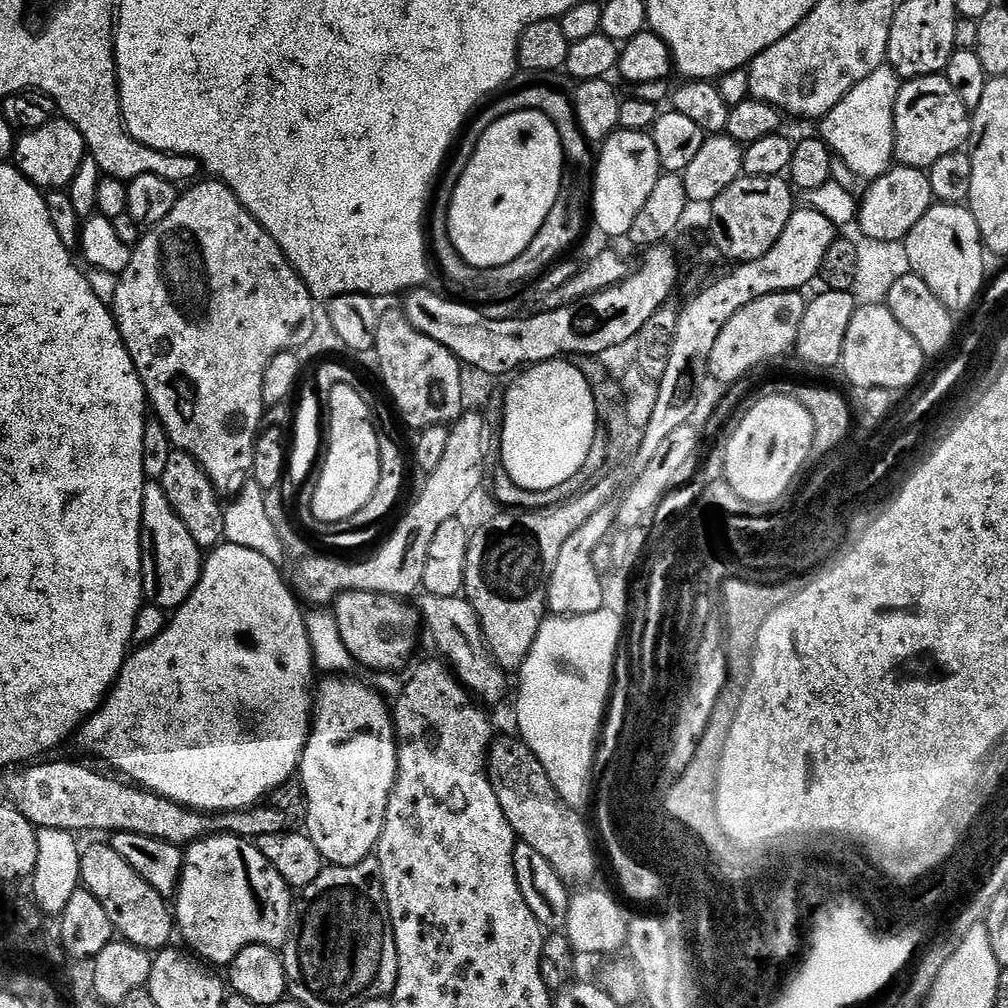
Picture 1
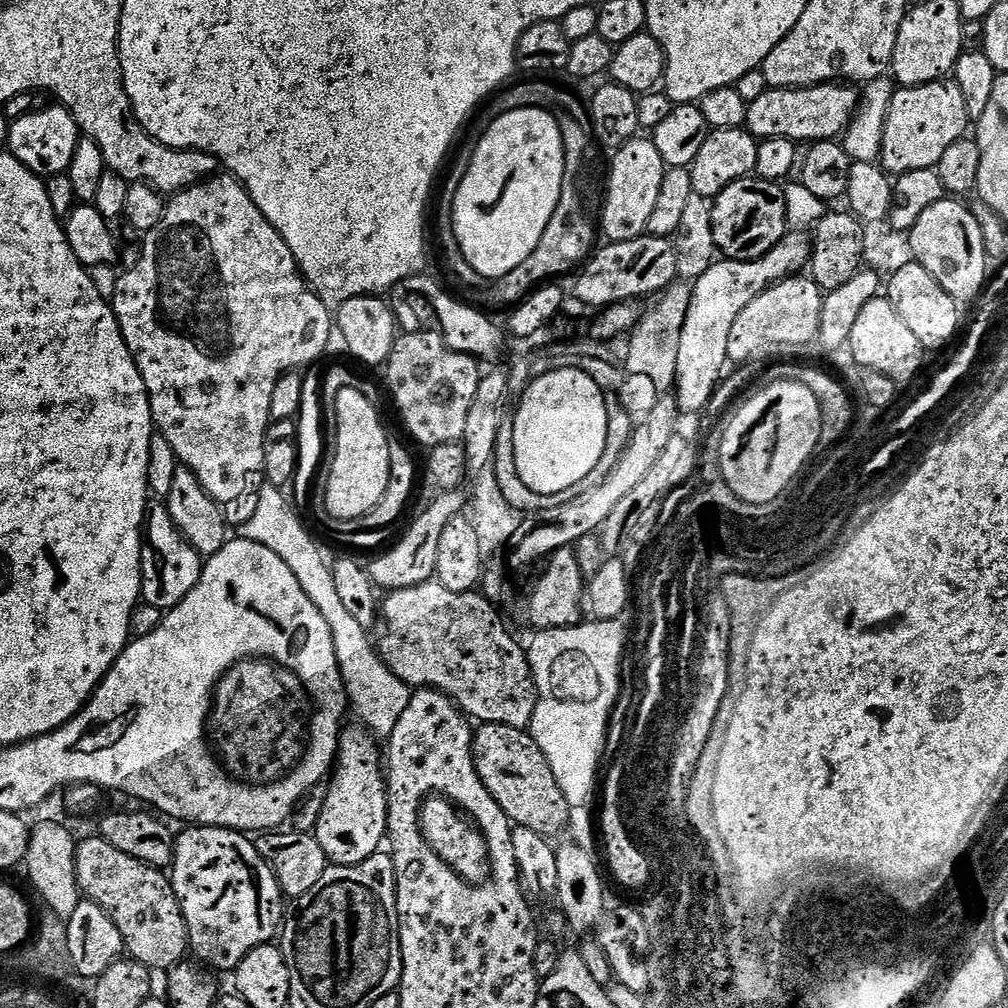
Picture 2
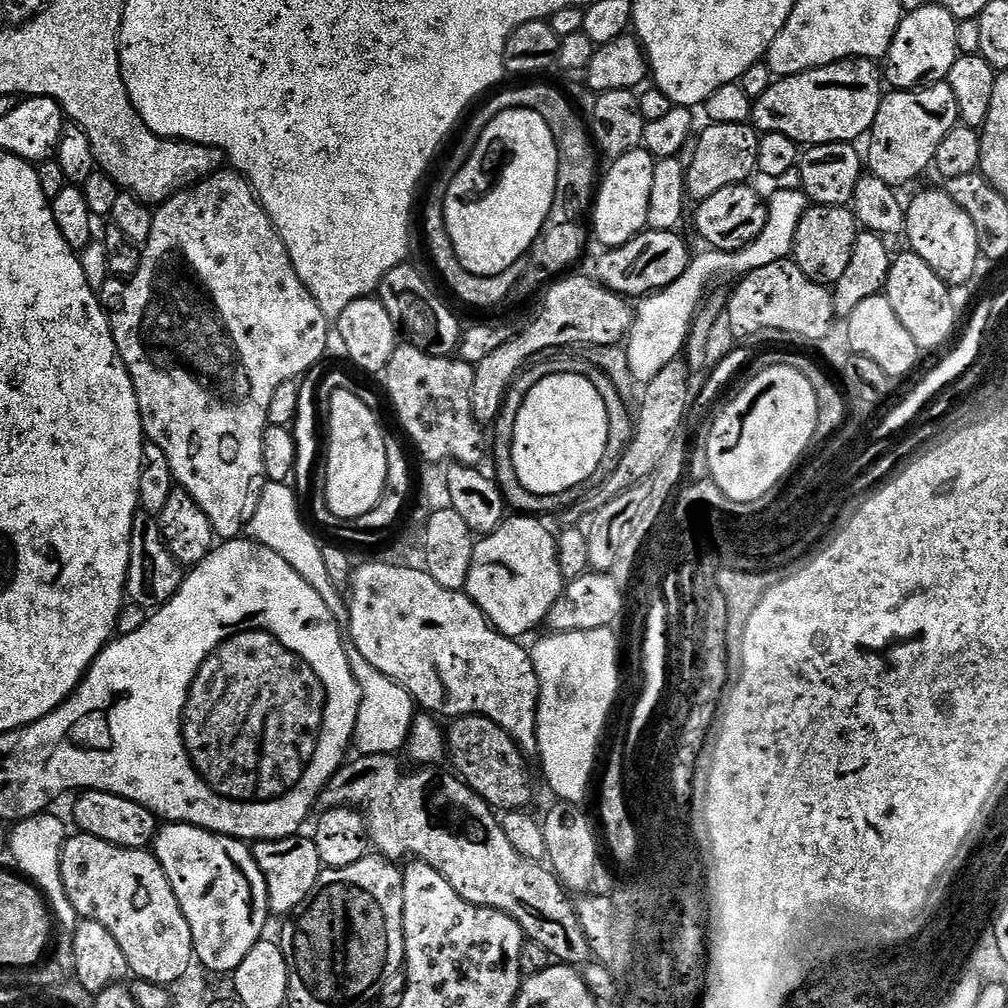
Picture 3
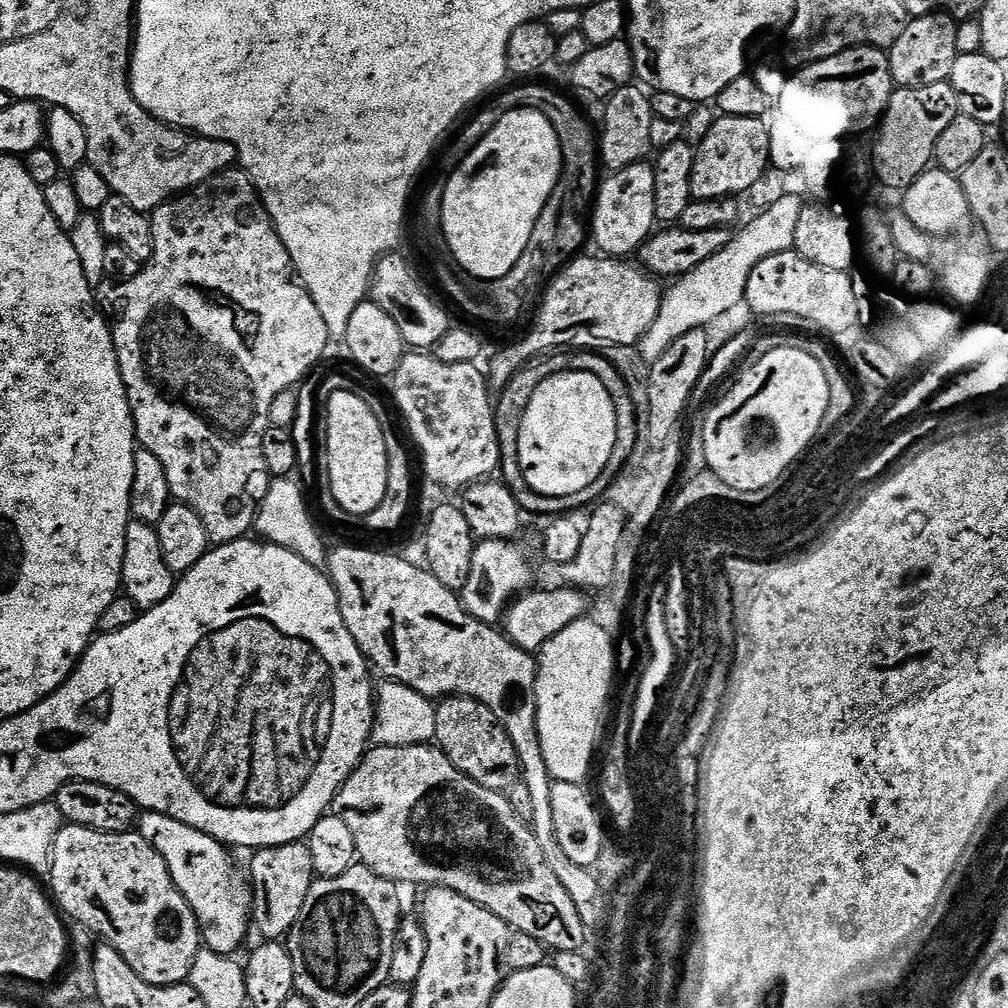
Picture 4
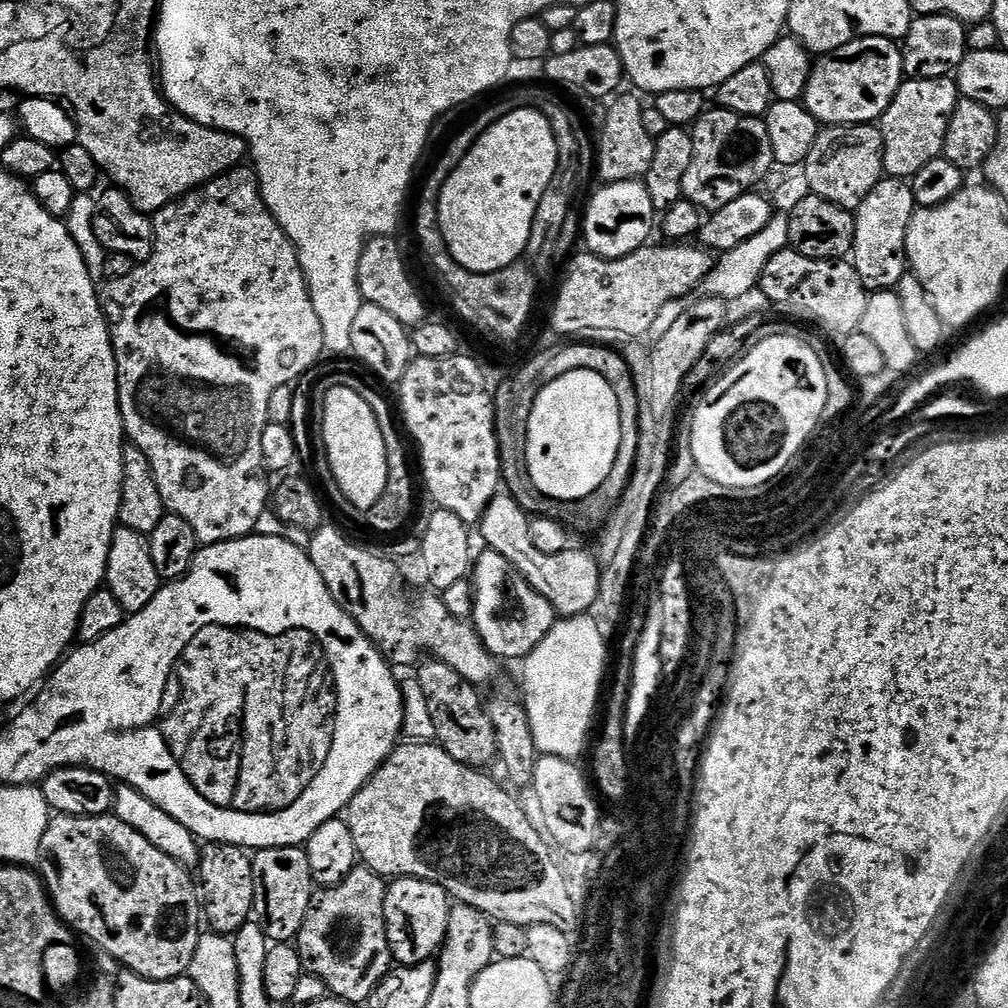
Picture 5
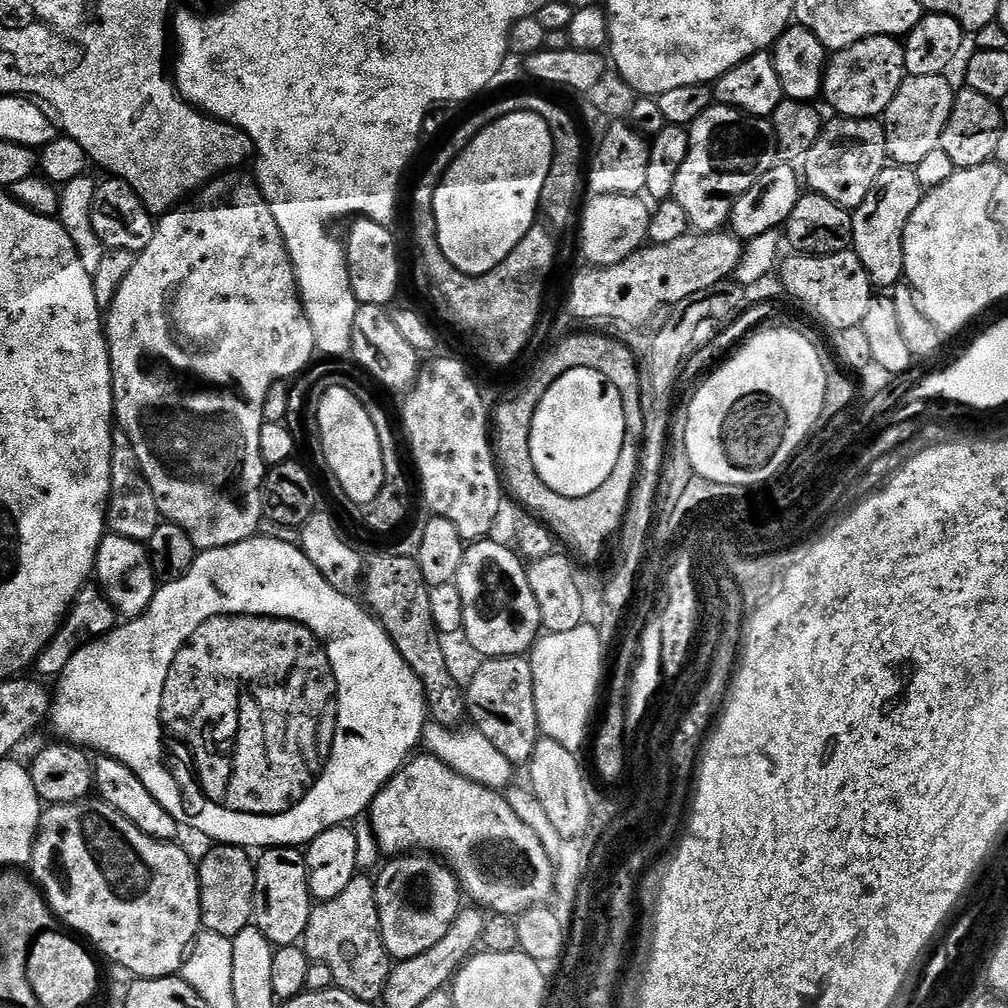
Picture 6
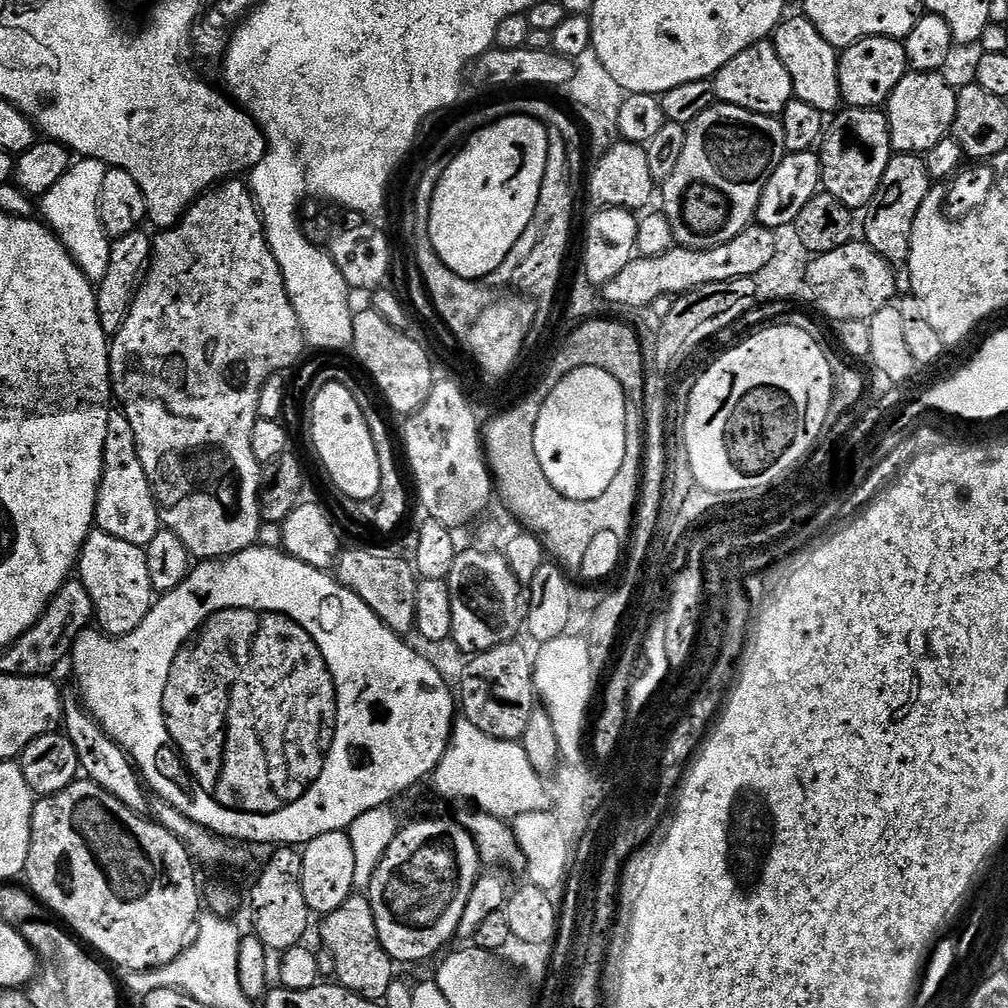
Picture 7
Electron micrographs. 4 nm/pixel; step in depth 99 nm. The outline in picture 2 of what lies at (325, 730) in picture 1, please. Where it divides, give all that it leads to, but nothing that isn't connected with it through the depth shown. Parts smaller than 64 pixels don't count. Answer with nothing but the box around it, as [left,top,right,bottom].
[315,727,388,865]

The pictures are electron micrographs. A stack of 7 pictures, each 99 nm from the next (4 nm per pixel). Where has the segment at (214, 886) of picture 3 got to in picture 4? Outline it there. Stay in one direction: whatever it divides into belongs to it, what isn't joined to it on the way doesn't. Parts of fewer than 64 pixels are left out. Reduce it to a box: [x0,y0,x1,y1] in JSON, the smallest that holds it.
[138,811,253,957]

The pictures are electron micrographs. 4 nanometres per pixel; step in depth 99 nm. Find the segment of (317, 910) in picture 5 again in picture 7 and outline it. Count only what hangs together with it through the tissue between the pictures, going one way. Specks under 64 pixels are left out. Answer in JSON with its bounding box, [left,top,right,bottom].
[320,894,394,1001]

